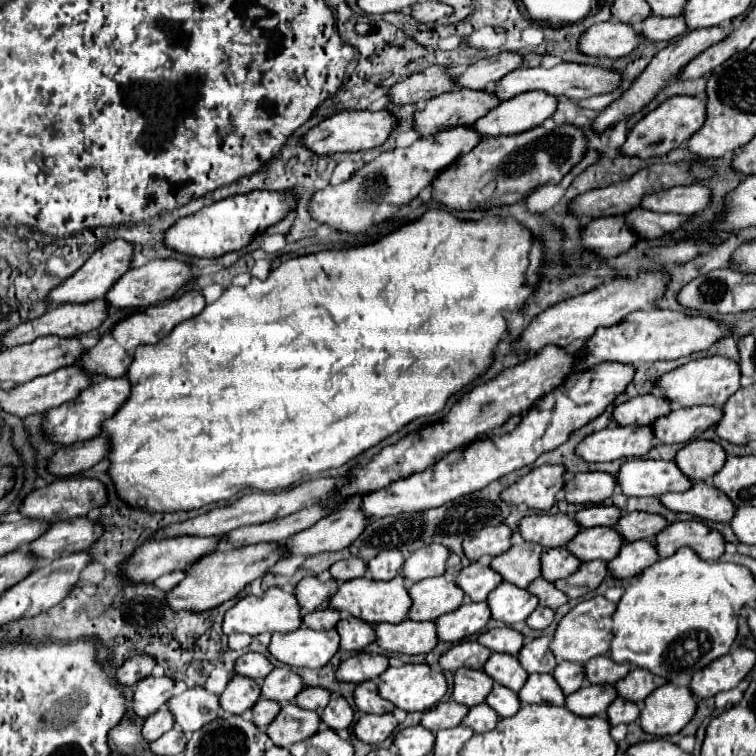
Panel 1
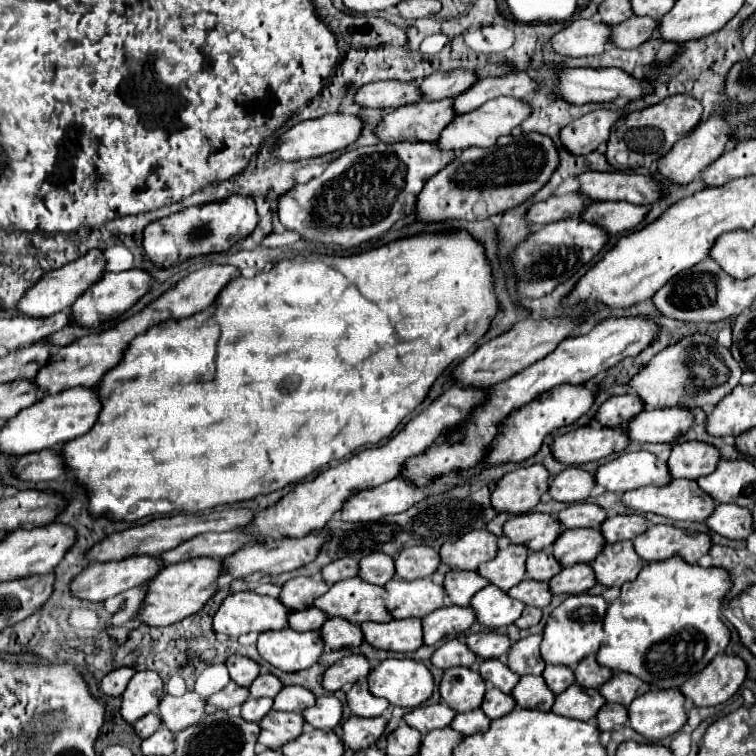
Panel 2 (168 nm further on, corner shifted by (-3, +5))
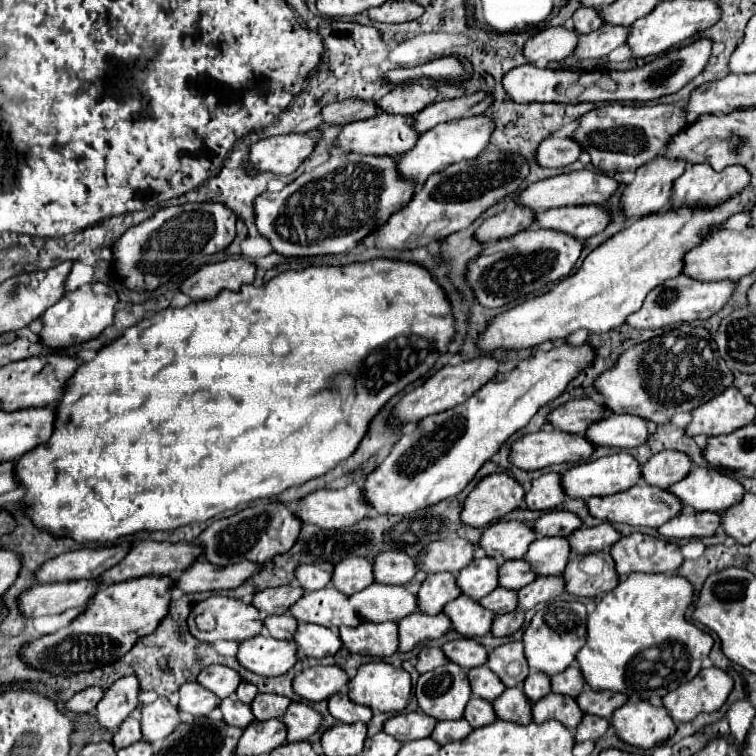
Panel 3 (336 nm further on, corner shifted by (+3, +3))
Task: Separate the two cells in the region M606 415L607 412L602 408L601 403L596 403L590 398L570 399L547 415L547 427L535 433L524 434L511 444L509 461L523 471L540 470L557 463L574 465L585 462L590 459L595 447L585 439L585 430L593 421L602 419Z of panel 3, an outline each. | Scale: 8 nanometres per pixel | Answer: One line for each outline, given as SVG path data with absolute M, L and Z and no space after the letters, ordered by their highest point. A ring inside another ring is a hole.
M570 399L547 415L547 427L584 436L593 421L604 418L606 410L592 399Z
M544 427L535 433L527 433L519 437L515 443L511 444L509 461L518 469L523 471L540 470L547 466L558 464L578 464L589 460L594 444L585 439L585 436L573 435L555 428Z

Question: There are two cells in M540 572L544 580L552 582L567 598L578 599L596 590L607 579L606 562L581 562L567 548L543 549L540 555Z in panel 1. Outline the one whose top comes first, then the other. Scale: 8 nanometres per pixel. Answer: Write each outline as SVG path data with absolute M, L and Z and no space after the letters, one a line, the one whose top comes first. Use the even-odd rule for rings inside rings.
M565 547L543 549L540 555L541 576L548 582L566 578L578 567L580 560L568 553Z
M591 560L581 562L578 570L566 578L553 582L560 592L563 592L567 598L578 599L596 590L601 583L607 579L609 572L606 562L602 560Z

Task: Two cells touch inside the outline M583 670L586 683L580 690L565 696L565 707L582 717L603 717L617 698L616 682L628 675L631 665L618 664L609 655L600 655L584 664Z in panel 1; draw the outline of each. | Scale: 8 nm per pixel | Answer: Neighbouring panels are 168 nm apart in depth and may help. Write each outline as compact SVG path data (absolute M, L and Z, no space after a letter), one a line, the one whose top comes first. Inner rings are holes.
M600 655L584 664L583 670L584 679L589 685L616 685L616 682L628 675L631 665L618 664L609 655Z
M586 682L580 690L565 696L565 707L582 717L603 717L615 698L615 685L589 685Z

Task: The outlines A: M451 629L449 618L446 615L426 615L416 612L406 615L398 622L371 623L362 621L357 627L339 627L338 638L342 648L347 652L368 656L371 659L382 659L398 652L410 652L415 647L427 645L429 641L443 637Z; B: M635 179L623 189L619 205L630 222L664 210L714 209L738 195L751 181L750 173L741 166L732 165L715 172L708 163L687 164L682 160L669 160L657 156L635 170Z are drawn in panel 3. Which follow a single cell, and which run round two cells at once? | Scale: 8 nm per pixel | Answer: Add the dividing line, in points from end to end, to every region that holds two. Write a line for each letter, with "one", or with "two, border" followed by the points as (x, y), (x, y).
A: two, border (397, 622), (397, 637), (398, 651)
B: two, border (688, 164), (672, 181), (669, 188), (669, 208)

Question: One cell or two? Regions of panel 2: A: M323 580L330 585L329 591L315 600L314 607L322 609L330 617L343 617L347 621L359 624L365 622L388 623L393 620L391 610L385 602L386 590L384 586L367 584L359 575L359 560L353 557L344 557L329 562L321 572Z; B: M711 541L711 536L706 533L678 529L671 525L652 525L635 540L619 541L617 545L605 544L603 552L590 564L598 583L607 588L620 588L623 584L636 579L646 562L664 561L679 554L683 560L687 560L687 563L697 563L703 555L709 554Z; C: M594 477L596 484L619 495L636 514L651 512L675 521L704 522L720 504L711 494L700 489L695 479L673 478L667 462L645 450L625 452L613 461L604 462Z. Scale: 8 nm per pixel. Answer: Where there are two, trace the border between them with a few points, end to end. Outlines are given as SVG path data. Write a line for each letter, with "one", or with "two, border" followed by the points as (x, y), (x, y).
A: two, border (357, 576), (338, 580), (330, 586)
B: two, border (633, 540), (632, 544), (635, 551), (646, 561)
C: two, border (674, 478), (665, 486), (646, 485), (619, 495)

